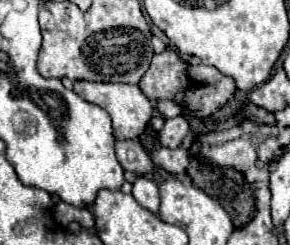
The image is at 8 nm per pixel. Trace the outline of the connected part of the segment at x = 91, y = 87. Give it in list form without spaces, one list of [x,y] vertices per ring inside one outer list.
[[[76,80],[74,82],[74,92],[84,98],[86,102],[92,102],[100,108],[104,108],[110,118],[112,118],[112,130],[114,130],[114,138],[118,140],[128,140],[128,138],[138,138],[150,116],[152,116],[152,104],[150,100],[142,94],[142,90],[138,86],[130,86],[130,84],[110,84],[110,82],[86,82],[86,80]]]

